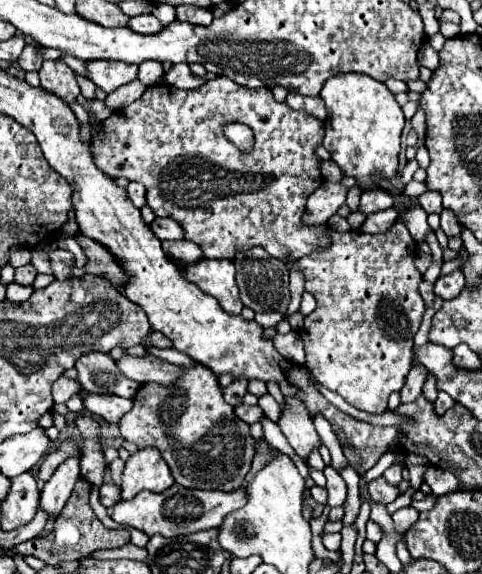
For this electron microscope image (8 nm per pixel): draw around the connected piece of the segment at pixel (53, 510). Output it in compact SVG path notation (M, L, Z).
M69 458L65 460L57 472L51 476L51 480L45 484L45 488L41 490L41 502L39 508L43 512L47 512L49 518L57 518L65 506L65 502L71 496L71 490L81 474L79 470L79 460L81 458Z

